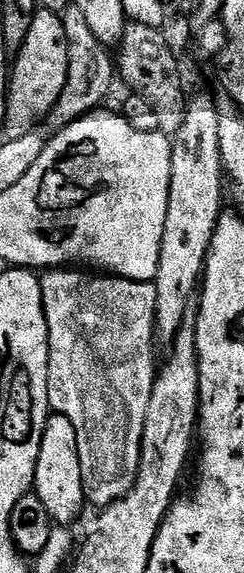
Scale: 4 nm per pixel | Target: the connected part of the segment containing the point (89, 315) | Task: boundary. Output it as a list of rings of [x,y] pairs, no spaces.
[[[50,268],[40,278],[50,345],[48,400],[51,411],[68,416],[72,420],[72,428],[76,428],[76,444],[86,502],[98,506],[97,508],[105,508],[123,498],[138,479],[142,437],[146,431],[148,404],[152,400],[156,377],[156,288],[153,282],[103,276],[98,272],[85,274],[82,270],[85,269]]]

